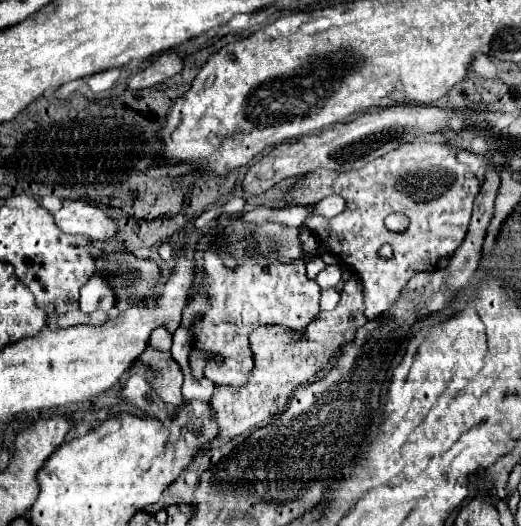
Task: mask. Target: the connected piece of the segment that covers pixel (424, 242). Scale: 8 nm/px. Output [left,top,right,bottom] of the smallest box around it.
[288,144,480,320]

